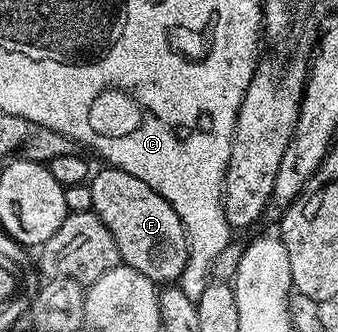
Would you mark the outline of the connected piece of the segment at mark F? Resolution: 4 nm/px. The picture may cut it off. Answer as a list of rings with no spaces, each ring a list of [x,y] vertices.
[[[105,168],[91,175],[90,187],[93,194],[91,213],[97,214],[110,232],[110,236],[116,245],[116,253],[119,261],[125,266],[137,270],[142,276],[146,276],[155,284],[179,283],[182,272],[188,266],[190,249],[188,246],[188,234],[184,231],[182,220],[178,212],[150,184],[142,184],[138,176],[130,176],[130,172]]]

